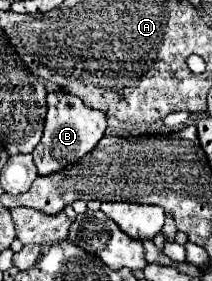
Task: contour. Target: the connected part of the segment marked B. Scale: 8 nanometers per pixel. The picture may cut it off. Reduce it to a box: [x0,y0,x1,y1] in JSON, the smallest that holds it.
[33,92,107,176]

